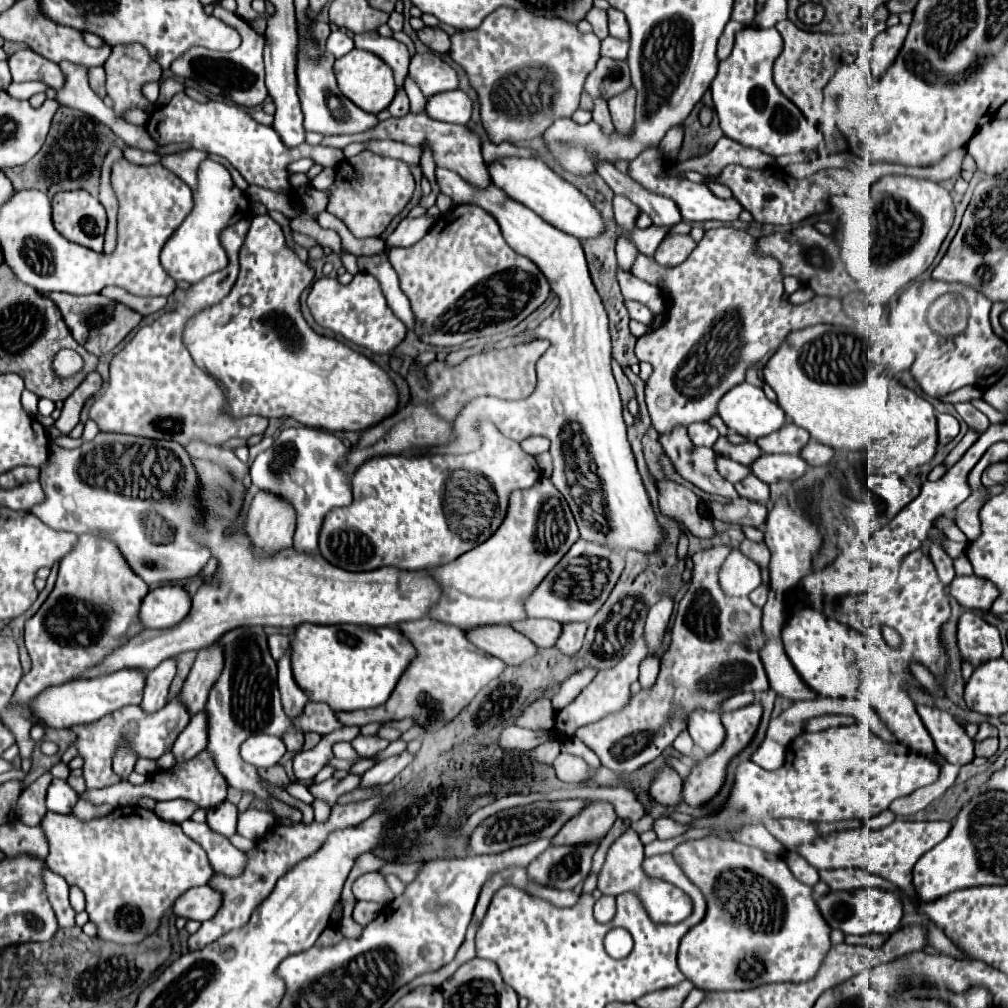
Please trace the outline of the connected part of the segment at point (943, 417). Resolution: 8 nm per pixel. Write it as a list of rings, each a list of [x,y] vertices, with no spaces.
[[[938,413],[936,417],[938,417],[938,441],[940,441],[940,445],[946,445],[958,435],[958,431],[960,431],[958,421],[946,413]]]

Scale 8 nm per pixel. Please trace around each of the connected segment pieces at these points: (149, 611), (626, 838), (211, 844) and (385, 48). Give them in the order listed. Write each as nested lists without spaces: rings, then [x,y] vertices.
[[[176,585],[152,589],[140,605],[140,623],[146,629],[166,629],[178,625],[190,611],[190,595]]]
[[[628,829],[610,847],[606,863],[600,871],[598,889],[604,895],[614,895],[618,887],[638,887],[640,865],[642,865],[642,843],[638,841],[638,833]]]
[[[192,819],[182,823],[182,831],[202,845],[202,849],[208,853],[210,865],[216,875],[224,877],[238,877],[244,873],[248,865],[248,853],[236,849],[228,839],[214,835],[206,823],[194,823]]]
[[[378,31],[354,35],[354,43],[358,49],[370,51],[370,53],[382,57],[392,67],[396,85],[402,87],[404,77],[408,73],[408,63],[410,63],[410,55],[408,55],[408,49],[404,43],[400,43],[392,37],[382,37],[382,35],[378,35]]]

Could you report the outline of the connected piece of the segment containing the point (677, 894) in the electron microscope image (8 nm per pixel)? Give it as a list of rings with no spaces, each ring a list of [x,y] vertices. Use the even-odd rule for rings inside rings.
[[[642,871],[642,887],[636,895],[654,923],[680,923],[692,913],[690,897],[672,883],[652,879]]]

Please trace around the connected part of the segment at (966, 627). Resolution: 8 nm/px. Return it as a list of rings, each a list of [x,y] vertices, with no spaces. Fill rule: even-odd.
[[[964,611],[960,615],[956,641],[962,661],[968,661],[974,669],[1002,655],[1002,641],[998,629],[972,611]]]

